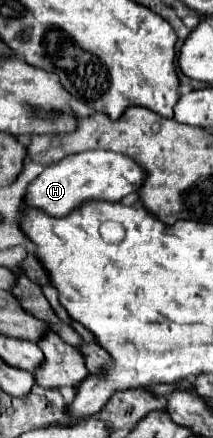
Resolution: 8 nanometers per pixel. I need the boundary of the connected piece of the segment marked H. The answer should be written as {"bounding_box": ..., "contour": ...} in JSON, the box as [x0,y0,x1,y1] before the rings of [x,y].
{"bounding_box":[24,149,144,217],"contour":[[[94,149],[94,151],[82,151],[76,155],[70,155],[56,165],[50,165],[40,173],[34,181],[28,183],[24,205],[40,209],[54,217],[66,217],[70,211],[82,207],[88,201],[120,201],[122,197],[138,191],[138,187],[144,183],[144,171],[142,167],[130,159],[128,155]]]}

